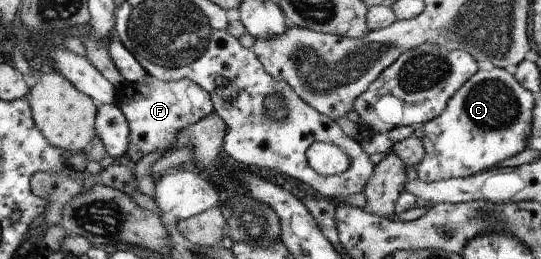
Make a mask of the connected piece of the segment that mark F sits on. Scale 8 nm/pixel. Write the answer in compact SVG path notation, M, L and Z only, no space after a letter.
M149 74L145 83L134 84L124 80L116 92L115 104L130 127L130 146L125 160L134 163L156 151L171 152L172 146L179 142L179 132L214 112L211 96L193 82L187 79L162 82Z

